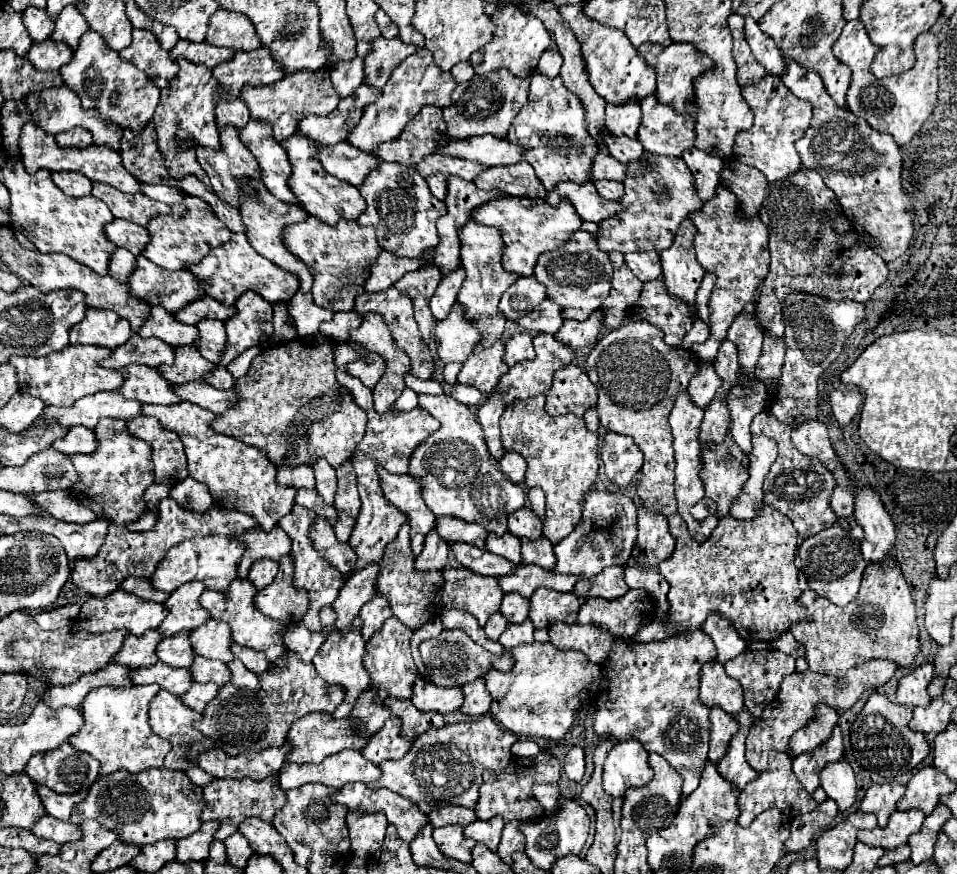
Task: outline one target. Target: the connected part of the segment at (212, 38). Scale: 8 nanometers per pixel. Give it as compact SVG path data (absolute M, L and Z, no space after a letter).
M222 8L210 18L206 42L212 46L226 46L232 50L254 50L256 46L260 46L252 22L242 14L226 12Z

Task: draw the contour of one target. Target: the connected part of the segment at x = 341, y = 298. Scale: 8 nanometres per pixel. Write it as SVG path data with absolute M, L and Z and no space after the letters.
M308 216L304 222L286 226L282 242L290 254L294 254L310 268L314 276L316 306L328 308L332 312L348 312L354 308L354 298L364 292L370 268L382 252L382 248L376 242L374 228L364 228L356 222L340 222L338 226L326 226L314 216Z

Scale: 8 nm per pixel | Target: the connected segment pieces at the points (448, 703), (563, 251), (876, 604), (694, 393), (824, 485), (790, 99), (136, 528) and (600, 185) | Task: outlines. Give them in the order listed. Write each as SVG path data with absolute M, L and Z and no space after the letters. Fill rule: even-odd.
M416 678L412 688L412 704L422 712L452 712L462 704L462 690L456 688L440 688L424 678Z
M584 230L572 234L572 238L558 250L544 252L534 266L534 278L546 288L546 298L562 308L564 318L586 320L594 310L602 306L610 292L612 264L608 254L602 254L596 246L596 236Z
M886 556L882 562L870 562L864 570L860 592L856 600L850 604L846 612L838 610L836 612L826 612L826 600L814 594L812 590L802 592L798 598L798 604L806 606L808 610L808 622L794 622L790 626L790 632L802 646L806 648L806 660L810 670L820 672L820 674L832 674L836 678L842 678L850 668L854 668L860 662L874 660L874 658L888 658L894 660L898 666L910 666L918 654L918 624L916 624L916 606L910 596L910 588L904 580L904 574L900 570L900 564L896 562L894 556Z
M702 362L702 366L698 366L698 372L694 374L694 378L690 380L688 394L690 394L690 398L694 398L694 402L698 406L706 406L710 402L710 398L714 398L714 394L718 392L720 384L722 384L722 380L714 374L712 364Z
M764 410L762 414L756 414L752 422L752 434L768 436L778 444L778 458L774 460L768 476L764 478L764 502L768 506L774 506L782 514L786 514L792 520L798 534L802 538L808 538L810 534L818 534L820 530L830 528L838 520L838 516L830 510L834 478L826 470L826 466L818 462L818 458L802 456L796 450L796 446L790 440L790 430L792 428L788 424L774 418L774 414L770 414L768 410Z
M766 74L758 84L744 86L742 96L754 112L754 126L738 134L734 144L734 158L742 164L758 168L768 182L776 182L786 174L792 174L800 168L800 158L794 148L796 140L804 136L812 120L812 106L806 100L796 98L780 78Z
M146 510L136 522L130 522L130 526L126 526L130 532L144 532L150 530L158 520L158 514L154 510Z
M600 180L594 184L598 194L606 200L620 200L624 194L624 184L622 182L614 182L614 180Z

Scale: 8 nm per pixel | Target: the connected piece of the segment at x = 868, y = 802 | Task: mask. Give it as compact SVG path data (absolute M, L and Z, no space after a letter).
M872 784L862 802L858 804L860 812L872 812L878 818L878 826L888 824L888 816L896 810L896 802L904 796L904 786L902 784Z

